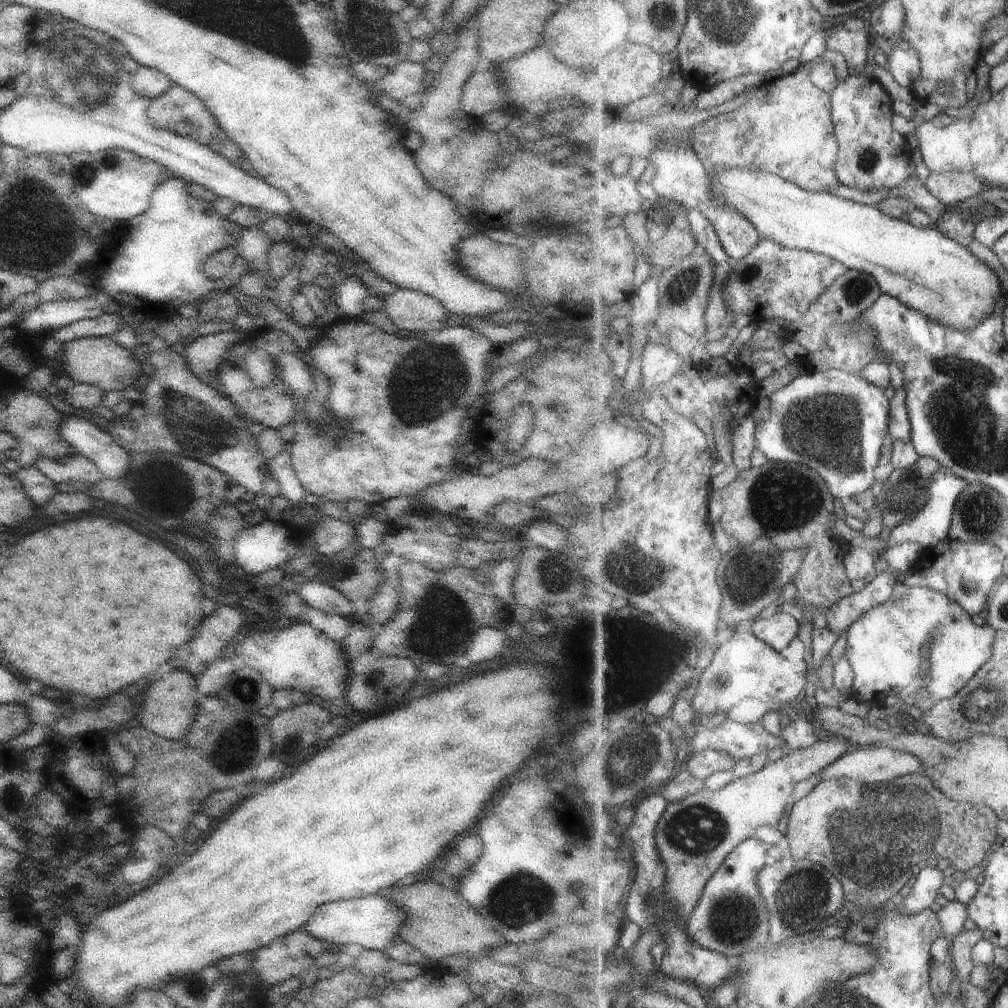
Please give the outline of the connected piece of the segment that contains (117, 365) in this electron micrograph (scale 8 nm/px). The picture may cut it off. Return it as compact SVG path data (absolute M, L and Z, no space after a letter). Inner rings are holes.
M83 337L66 343L62 343L62 355L60 356L60 364L62 365L62 374L68 376L73 383L87 383L97 388L102 392L105 391L120 391L127 386L133 386L133 383L142 374L141 364L134 357L131 351L121 347L117 342L111 340L110 337Z

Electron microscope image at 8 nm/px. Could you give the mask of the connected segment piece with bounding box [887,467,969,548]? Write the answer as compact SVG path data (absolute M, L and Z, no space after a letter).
M941 467L933 476L929 485L929 500L927 504L912 517L902 522L890 531L888 548L905 541L915 541L924 544L926 547L937 546L948 537L950 522L954 513L955 502L959 495L969 484L963 477L956 475L952 470Z

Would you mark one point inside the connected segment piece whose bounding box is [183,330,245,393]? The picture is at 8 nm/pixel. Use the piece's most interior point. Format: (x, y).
(203, 355)

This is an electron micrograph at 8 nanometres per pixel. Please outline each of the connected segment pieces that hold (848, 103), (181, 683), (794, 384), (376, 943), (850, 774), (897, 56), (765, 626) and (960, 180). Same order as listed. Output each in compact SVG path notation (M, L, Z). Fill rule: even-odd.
M869 75L847 76L833 89L832 118L840 142L835 172L843 185L859 190L898 189L911 178L912 148L906 135L893 130L893 99L877 78Z
M173 668L166 676L151 680L146 690L144 704L139 707L138 716L143 726L166 739L179 740L187 734L198 710L196 701L196 680L186 669Z
M842 370L806 372L768 398L768 413L756 422L756 448L771 462L801 463L811 467L822 474L835 498L851 500L875 484L876 470L883 460L883 442L890 430L890 400L883 389L866 378Z
M371 894L357 900L339 900L329 902L327 906L319 906L315 914L309 918L309 922L303 925L305 932L308 932L314 939L337 944L345 948L348 944L360 944L364 949L384 950L387 941L395 938L398 928L406 917L385 894Z
M866 747L849 751L820 772L821 780L855 779L864 783L891 782L893 779L913 773L925 774L925 763L914 754L891 747Z
M895 45L887 62L891 76L901 86L911 88L922 74L922 59L918 50L902 50Z
M769 611L749 624L757 638L775 650L787 648L799 634L799 622L795 616L782 612Z
M961 171L931 173L925 184L933 196L947 205L965 201L992 188L990 184L976 177L975 173Z

